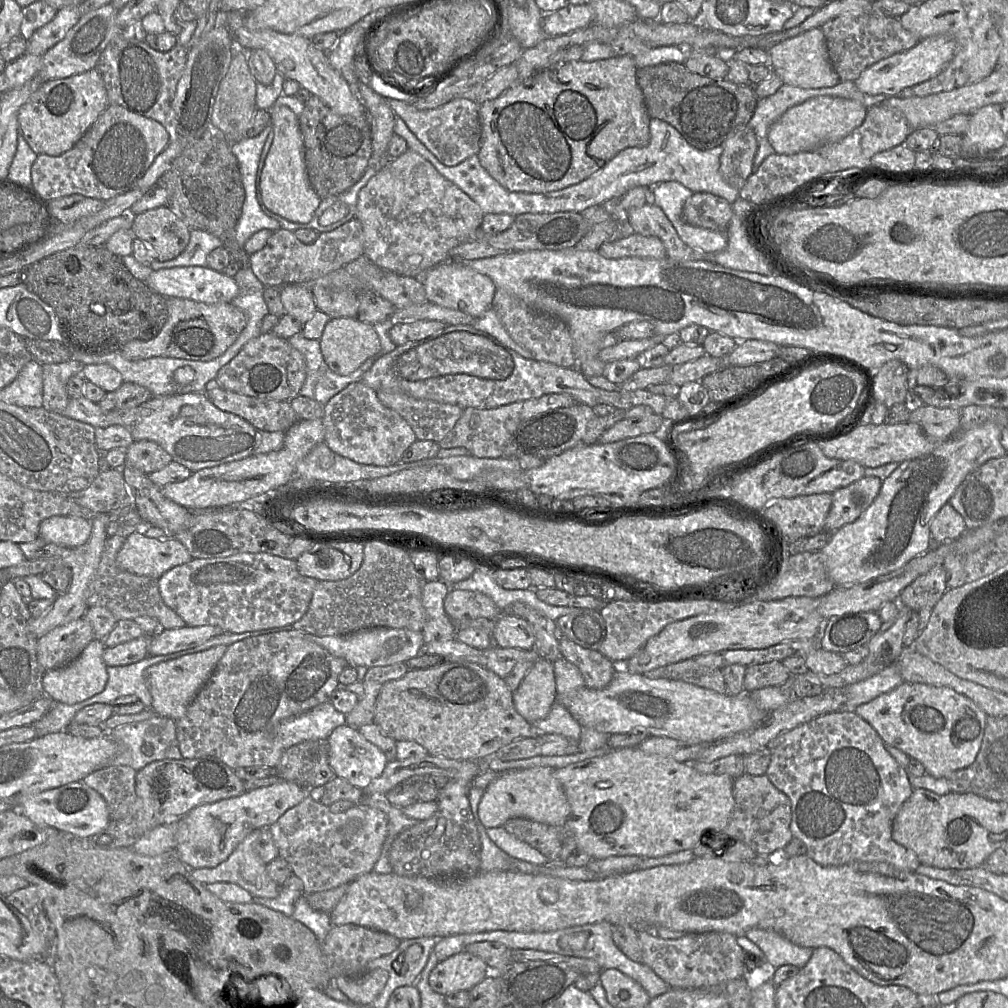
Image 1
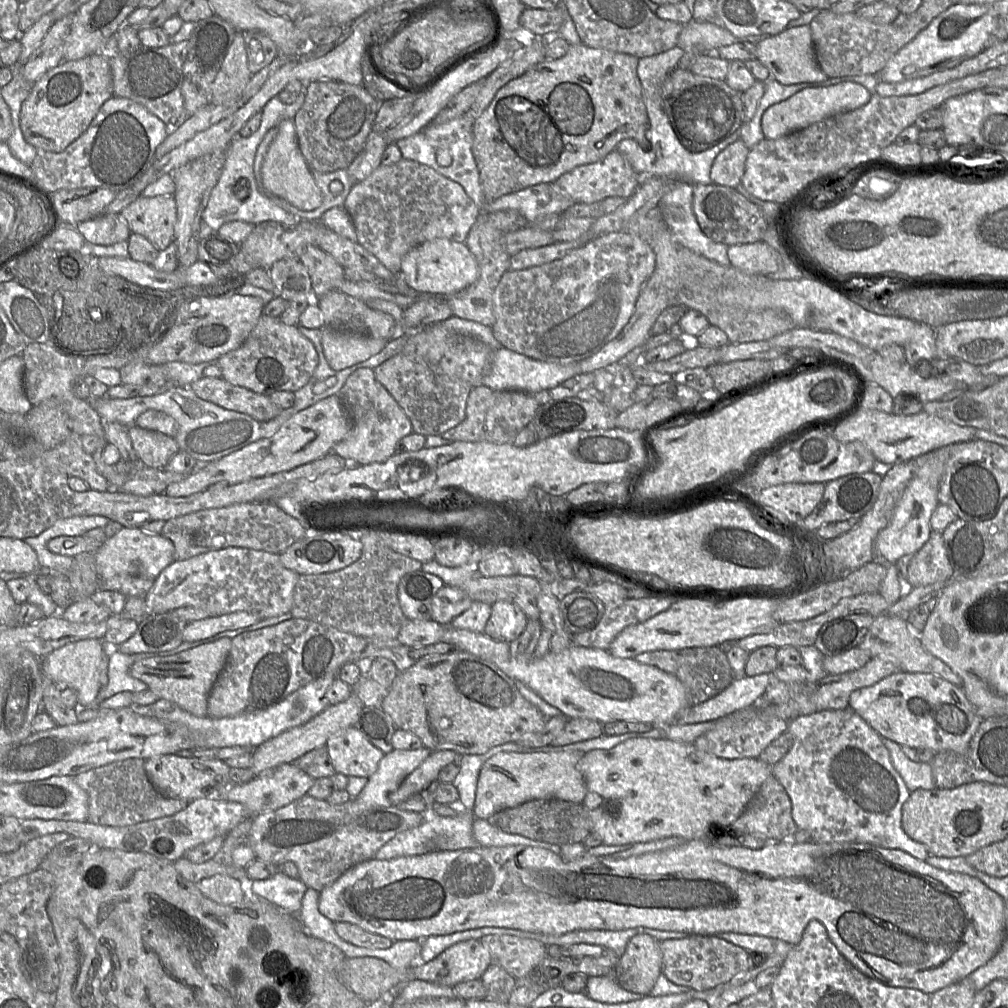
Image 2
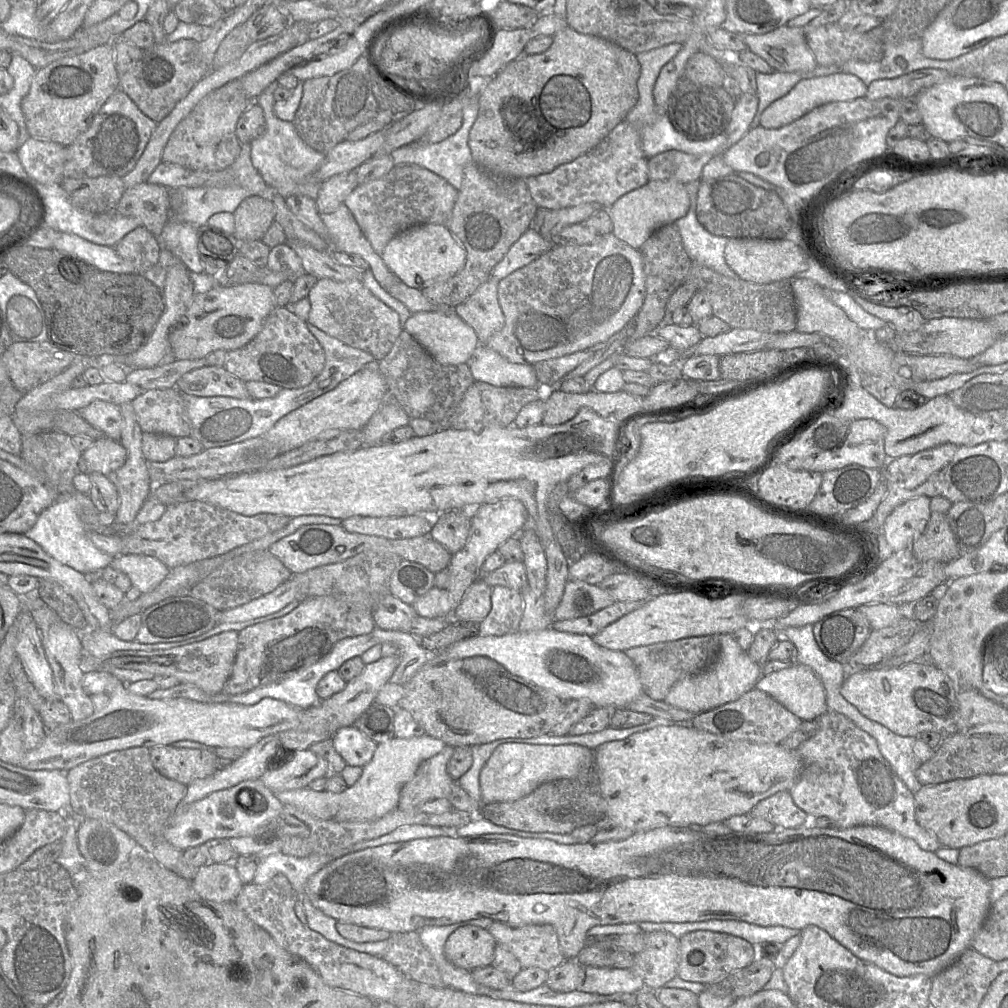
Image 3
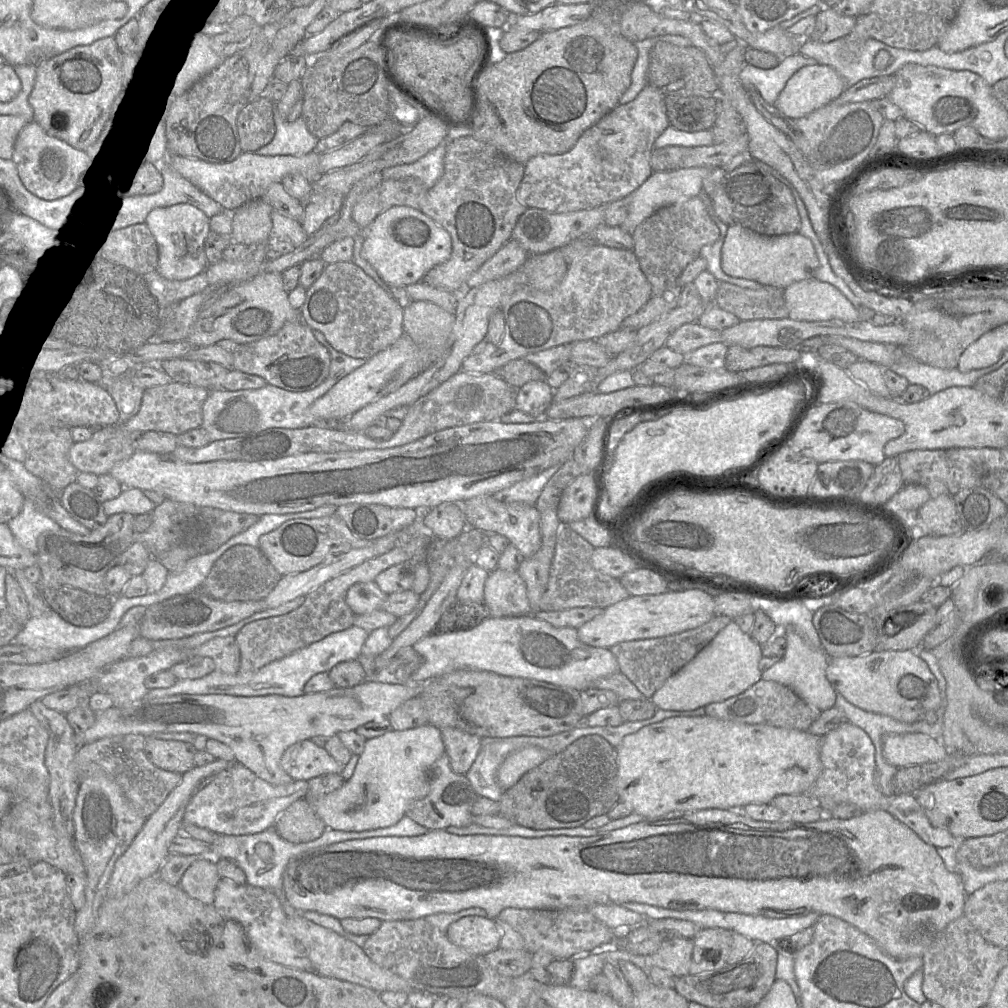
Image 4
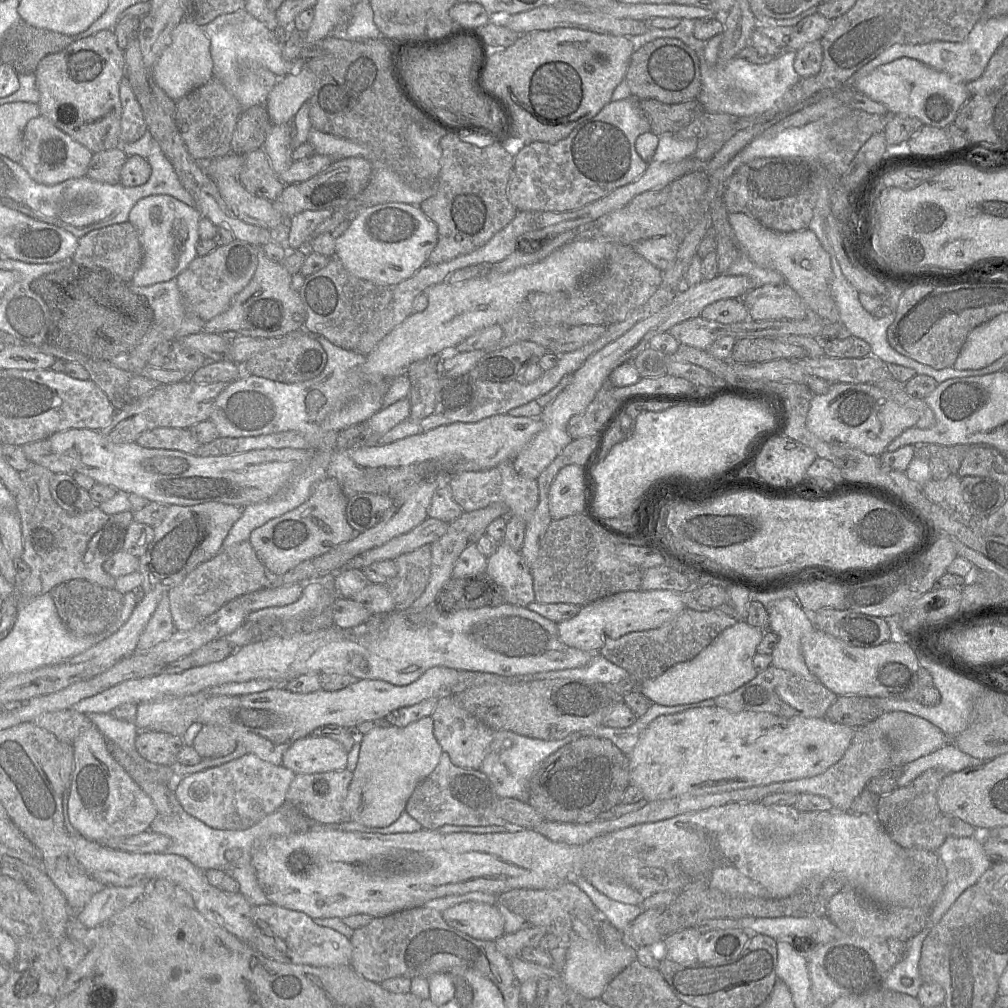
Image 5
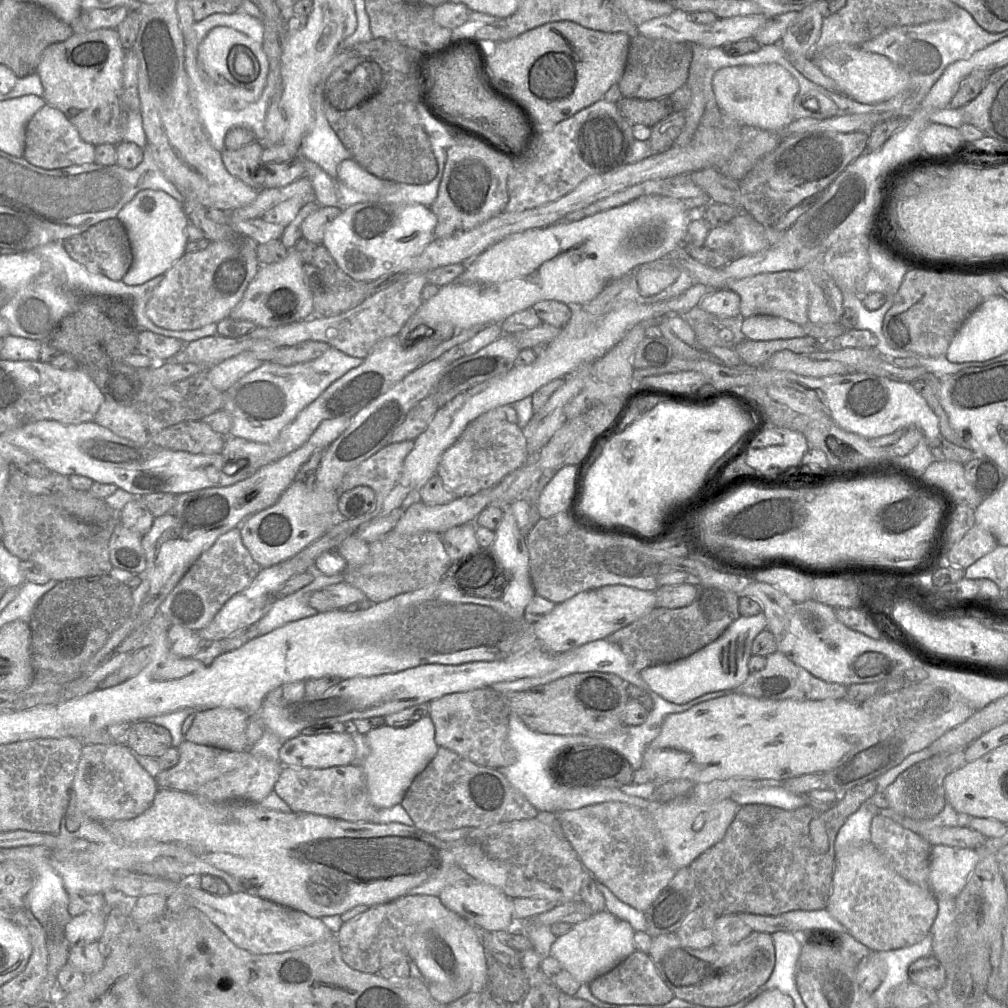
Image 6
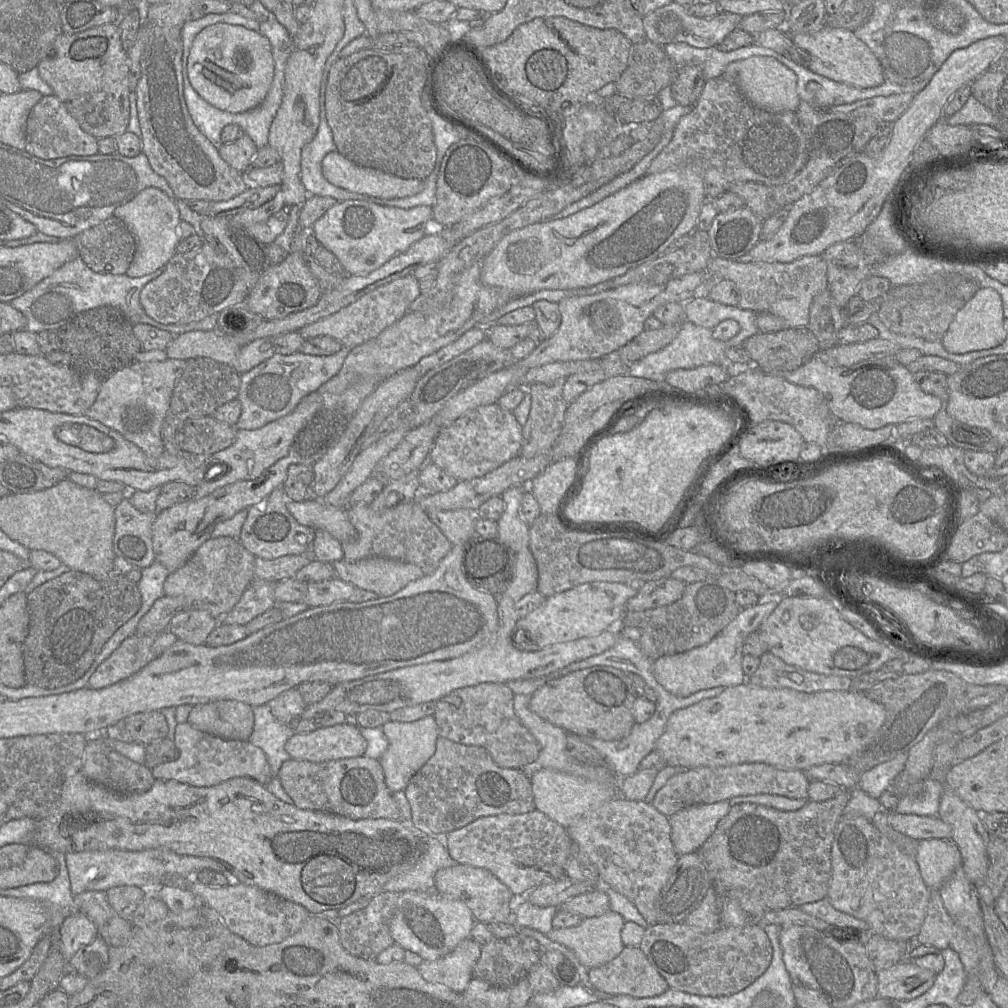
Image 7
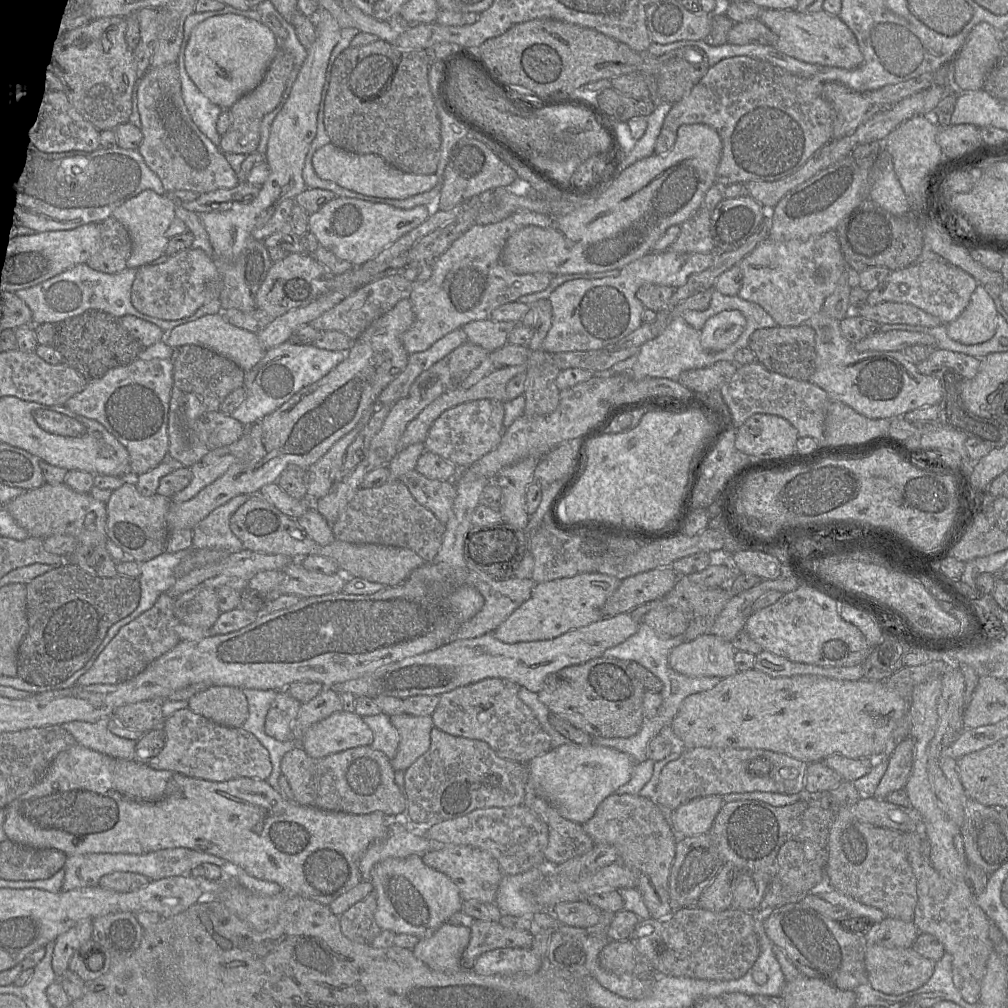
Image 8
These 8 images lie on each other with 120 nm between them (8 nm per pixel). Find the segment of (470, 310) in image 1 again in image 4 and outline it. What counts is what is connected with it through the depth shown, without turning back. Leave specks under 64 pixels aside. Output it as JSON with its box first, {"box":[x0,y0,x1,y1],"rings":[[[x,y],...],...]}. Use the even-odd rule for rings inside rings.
{"box":[361,206,452,287],"rings":[[[408,206],[389,208],[361,232],[363,233],[361,256],[370,263],[383,283],[389,287],[405,287],[422,281],[427,271],[447,261],[452,252],[449,232],[420,209]]]}

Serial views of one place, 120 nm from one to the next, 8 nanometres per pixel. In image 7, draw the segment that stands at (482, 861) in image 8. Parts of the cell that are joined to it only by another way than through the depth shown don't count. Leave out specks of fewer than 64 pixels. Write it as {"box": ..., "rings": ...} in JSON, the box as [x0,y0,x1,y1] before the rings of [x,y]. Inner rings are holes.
{"box":[434,864,516,924],"rings":[[[464,864],[440,869],[434,876],[435,892],[450,898],[460,900],[471,910],[475,921],[485,924],[491,922],[514,923],[514,914],[511,913],[516,898],[510,889],[490,871]]]}

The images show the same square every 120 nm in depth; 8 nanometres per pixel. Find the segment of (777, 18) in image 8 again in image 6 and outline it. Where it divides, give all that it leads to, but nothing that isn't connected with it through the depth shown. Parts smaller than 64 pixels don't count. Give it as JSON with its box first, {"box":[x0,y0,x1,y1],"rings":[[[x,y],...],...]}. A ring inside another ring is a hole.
{"box":[813,44,910,104],"rings":[[[849,44],[826,47],[813,57],[824,75],[828,76],[848,97],[864,104],[887,101],[910,88],[910,79],[887,57]]]}

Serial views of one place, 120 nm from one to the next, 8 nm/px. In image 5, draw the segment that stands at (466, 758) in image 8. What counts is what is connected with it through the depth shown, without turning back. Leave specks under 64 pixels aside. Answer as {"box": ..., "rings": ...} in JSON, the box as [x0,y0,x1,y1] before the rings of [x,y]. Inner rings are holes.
{"box":[405,752,506,830],"rings":[[[443,752],[434,771],[414,789],[405,811],[426,830],[438,830],[444,825],[502,825],[506,821],[496,815],[498,800],[491,782],[482,771],[455,766],[449,755]]]}

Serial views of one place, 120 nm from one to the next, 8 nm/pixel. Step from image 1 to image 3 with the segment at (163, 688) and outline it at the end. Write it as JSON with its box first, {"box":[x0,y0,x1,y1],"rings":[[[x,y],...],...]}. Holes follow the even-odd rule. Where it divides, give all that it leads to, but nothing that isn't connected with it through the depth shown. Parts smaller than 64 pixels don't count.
{"box":[81,632,238,695],"rings":[[[223,632],[201,642],[157,651],[118,651],[105,660],[83,652],[81,669],[84,672],[106,670],[108,667],[151,673],[154,676],[173,676],[181,684],[193,684],[209,695],[222,692],[230,677],[237,653],[238,632]]]}

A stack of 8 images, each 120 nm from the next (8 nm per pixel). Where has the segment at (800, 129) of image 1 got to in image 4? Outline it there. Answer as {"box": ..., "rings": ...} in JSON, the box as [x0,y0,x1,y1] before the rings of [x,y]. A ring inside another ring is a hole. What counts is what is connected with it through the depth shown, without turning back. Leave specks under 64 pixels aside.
{"box":[773,65,846,118],"rings":[[[807,65],[793,74],[773,105],[787,118],[801,118],[834,101],[846,88],[832,67]]]}

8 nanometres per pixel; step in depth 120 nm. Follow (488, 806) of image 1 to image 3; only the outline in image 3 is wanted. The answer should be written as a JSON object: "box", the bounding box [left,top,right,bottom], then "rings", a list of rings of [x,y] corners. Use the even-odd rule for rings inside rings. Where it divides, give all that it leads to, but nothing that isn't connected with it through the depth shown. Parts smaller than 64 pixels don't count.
{"box":[479,743,594,803],"rings":[[[507,743],[499,745],[482,768],[479,776],[481,803],[512,802],[533,792],[541,784],[574,778],[593,770],[594,750],[575,744],[530,745]]]}

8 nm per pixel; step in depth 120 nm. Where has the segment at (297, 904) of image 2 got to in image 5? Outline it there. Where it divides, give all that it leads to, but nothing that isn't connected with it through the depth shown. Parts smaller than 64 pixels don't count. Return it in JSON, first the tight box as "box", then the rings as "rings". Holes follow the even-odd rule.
{"box":[149,791,293,906],"rings":[[[175,791],[167,793],[167,815],[161,814],[157,810],[149,831],[166,835],[171,839],[171,846],[165,854],[183,856],[202,871],[217,869],[229,874],[239,883],[239,892],[253,906],[270,903],[258,884],[251,862],[256,841],[272,836],[293,834],[293,830],[286,820],[286,803],[249,829],[220,830],[206,825],[187,813],[177,801]]]}

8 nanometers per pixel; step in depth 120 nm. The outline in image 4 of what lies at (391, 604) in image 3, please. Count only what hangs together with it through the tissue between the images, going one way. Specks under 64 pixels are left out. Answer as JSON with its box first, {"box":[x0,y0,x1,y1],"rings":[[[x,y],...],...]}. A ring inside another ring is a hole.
{"box":[346,582,387,615],"rings":[[[375,582],[353,584],[347,591],[346,603],[354,615],[367,614],[382,610],[387,595]]]}

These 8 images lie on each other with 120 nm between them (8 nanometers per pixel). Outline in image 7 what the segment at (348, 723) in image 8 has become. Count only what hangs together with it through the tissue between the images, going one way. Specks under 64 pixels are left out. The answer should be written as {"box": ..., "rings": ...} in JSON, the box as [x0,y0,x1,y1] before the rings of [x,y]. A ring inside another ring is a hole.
{"box":[285,722,367,763],"rings":[[[346,722],[293,735],[285,744],[291,759],[323,763],[363,756],[367,741],[359,726]]]}

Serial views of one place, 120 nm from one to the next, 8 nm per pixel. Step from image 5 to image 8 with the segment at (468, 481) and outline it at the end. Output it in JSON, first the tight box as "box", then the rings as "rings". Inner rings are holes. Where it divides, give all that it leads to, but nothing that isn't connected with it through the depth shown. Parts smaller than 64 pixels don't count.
{"box":[424,399,505,471],"rings":[[[494,399],[462,403],[444,411],[431,426],[424,442],[425,449],[453,463],[460,471],[469,468],[501,442],[505,426],[504,404]]]}

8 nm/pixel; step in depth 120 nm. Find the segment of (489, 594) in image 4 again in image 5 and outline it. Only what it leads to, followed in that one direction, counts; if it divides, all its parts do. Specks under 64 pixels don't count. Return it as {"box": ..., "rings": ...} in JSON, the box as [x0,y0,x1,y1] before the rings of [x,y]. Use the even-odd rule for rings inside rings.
{"box":[486,541,535,607],"rings":[[[503,541],[499,542],[497,550],[487,557],[486,575],[503,589],[505,603],[527,607],[535,601],[533,578],[529,566],[519,551],[513,550]]]}

